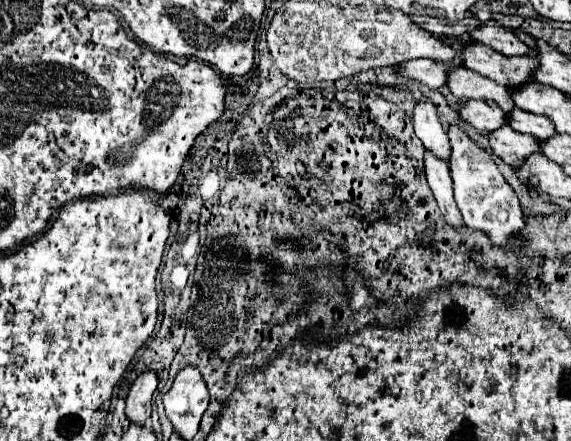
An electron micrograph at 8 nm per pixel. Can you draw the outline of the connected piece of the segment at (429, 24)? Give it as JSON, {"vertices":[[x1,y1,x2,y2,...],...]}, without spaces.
{"vertices":[[412,16,412,20,416,24,420,24,424,30,432,32,434,36,444,36,444,38,460,38,462,34,480,26,480,20,476,16,466,16,458,22,438,20,438,18,430,18,430,16]]}

